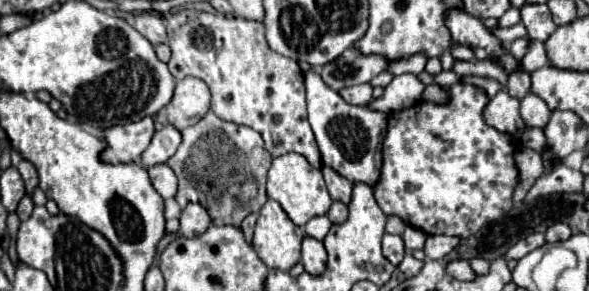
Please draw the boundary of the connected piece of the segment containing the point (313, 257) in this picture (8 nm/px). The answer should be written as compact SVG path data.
M309 235L303 237L301 243L301 263L305 265L305 271L311 275L321 275L325 271L327 263L327 251L319 239L313 239Z

